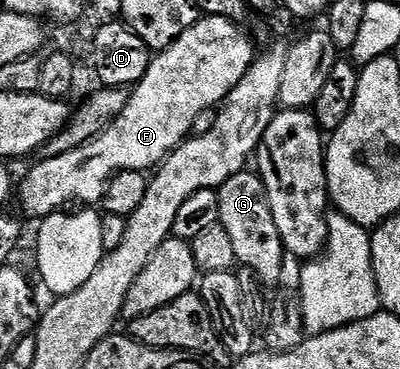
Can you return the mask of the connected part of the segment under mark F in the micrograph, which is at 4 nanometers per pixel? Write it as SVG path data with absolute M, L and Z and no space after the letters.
M203 16L199 21L197 21L197 23L195 23L195 25L188 27L188 31L184 31L184 35L180 35L180 39L173 41L167 49L161 50L161 52L151 60L148 71L144 75L144 79L140 79L137 85L133 86L130 98L128 99L128 107L124 107L124 111L120 111L120 115L117 119L113 121L113 123L111 123L100 136L94 137L88 143L84 143L84 147L76 147L76 151L68 151L64 155L56 155L47 161L39 160L37 162L38 165L31 167L30 174L28 174L22 181L22 190L20 190L19 193L17 190L16 193L16 197L19 197L19 199L22 200L23 211L21 210L21 212L25 214L27 218L30 216L36 217L36 219L43 219L50 214L65 210L67 206L69 206L66 205L69 201L83 201L81 204L86 207L97 206L102 200L102 196L108 187L108 183L120 171L150 171L161 165L162 162L166 160L166 156L168 156L176 146L182 144L187 137L191 136L194 124L196 123L196 115L200 115L200 111L204 111L205 109L214 109L221 105L222 100L232 91L232 87L236 87L236 83L240 83L240 79L244 79L248 67L255 59L256 50L254 50L255 42L252 40L252 37L252 42L250 42L249 35L246 34L242 28L243 26L239 24L239 22L230 21L227 17L208 16Z

